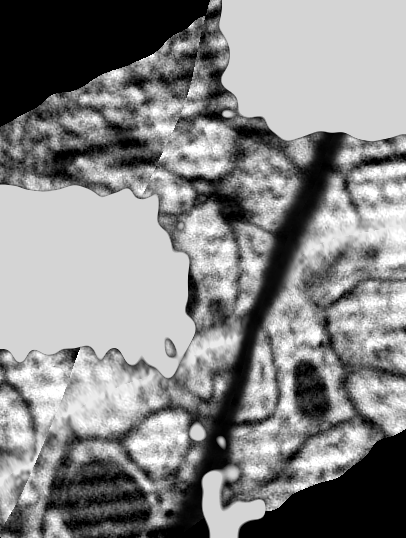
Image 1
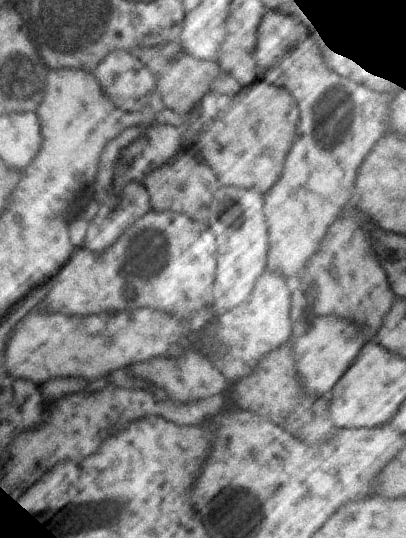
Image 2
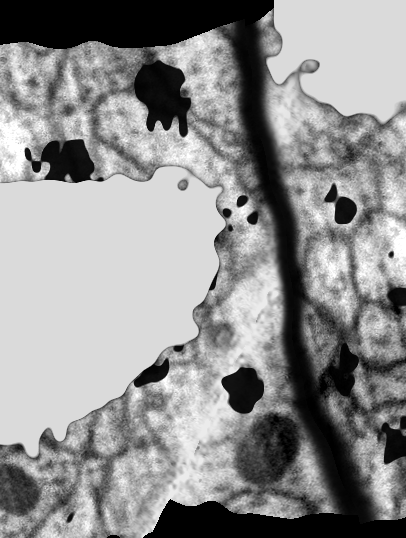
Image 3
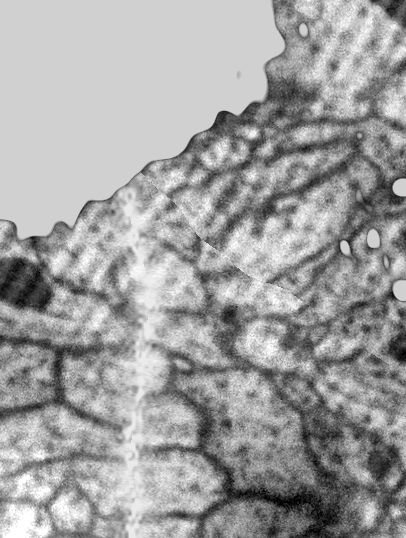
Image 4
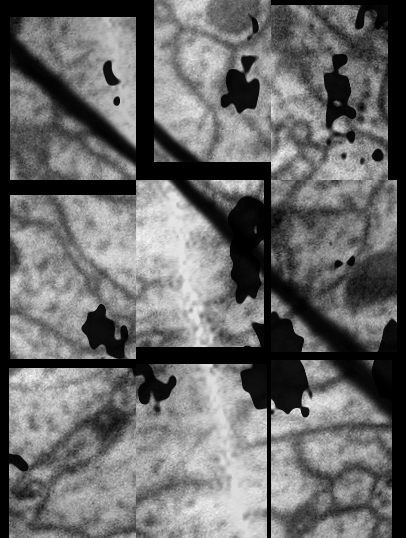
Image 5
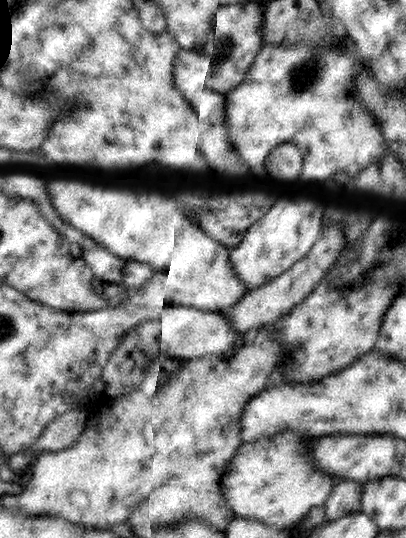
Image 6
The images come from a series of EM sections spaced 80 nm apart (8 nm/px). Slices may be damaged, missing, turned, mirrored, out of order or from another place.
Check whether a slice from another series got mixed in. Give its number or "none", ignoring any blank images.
none

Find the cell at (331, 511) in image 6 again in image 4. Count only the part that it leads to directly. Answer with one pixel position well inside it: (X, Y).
(70, 514)

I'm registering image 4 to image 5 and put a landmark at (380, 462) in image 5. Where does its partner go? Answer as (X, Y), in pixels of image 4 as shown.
(49, 493)

